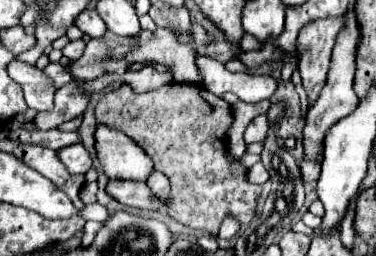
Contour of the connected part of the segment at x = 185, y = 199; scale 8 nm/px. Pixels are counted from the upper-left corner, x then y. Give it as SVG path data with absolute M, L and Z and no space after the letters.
M121 84L119 88L107 92L95 108L95 116L99 124L105 124L107 128L121 130L129 138L133 138L155 162L155 170L161 170L171 180L171 194L169 194L169 216L179 220L181 224L209 232L211 236L219 234L219 228L227 216L233 216L239 220L241 226L247 226L255 218L255 206L257 198L261 194L261 186L251 186L245 180L245 168L239 164L233 164L225 158L225 134L229 130L229 124L233 122L231 106L221 100L219 96L211 94L211 104L203 98L203 88L197 84L185 86L185 84L165 84L157 90L135 94L129 84Z

